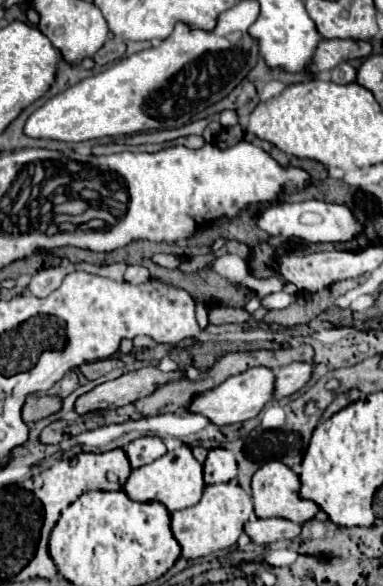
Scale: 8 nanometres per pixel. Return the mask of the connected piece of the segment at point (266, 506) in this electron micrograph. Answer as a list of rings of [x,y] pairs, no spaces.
[[[270,461],[268,465],[262,465],[254,477],[252,477],[252,499],[254,499],[254,511],[258,517],[282,517],[294,523],[306,523],[318,513],[318,505],[312,501],[304,501],[300,497],[300,479],[298,475],[288,469],[280,461]]]

